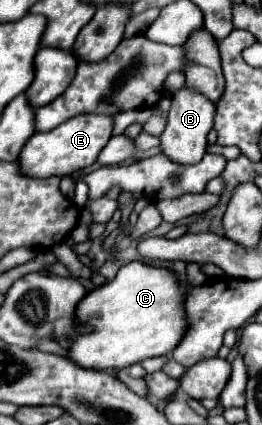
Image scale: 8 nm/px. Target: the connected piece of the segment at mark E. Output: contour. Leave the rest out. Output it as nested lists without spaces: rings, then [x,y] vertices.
[[[106,114],[74,116],[50,132],[38,132],[32,136],[20,152],[20,170],[26,176],[36,176],[36,178],[68,176],[76,170],[82,170],[96,162],[98,154],[112,138],[112,130],[114,130],[114,116]]]

